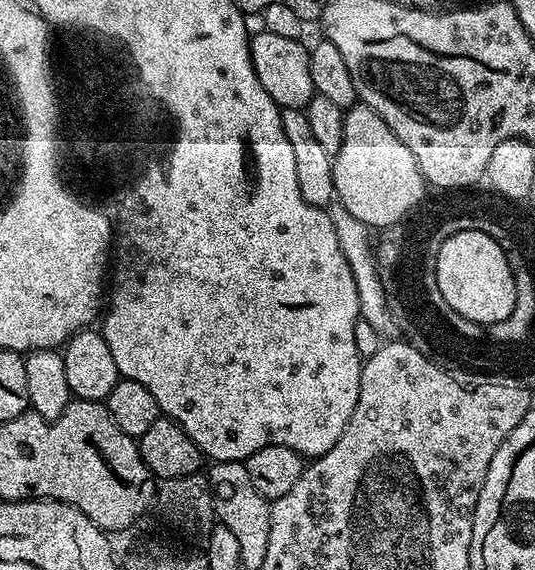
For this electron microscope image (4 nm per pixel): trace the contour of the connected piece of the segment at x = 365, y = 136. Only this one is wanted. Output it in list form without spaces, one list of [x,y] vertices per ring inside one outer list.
[[[364,104],[345,110],[343,128],[343,144],[339,152],[332,155],[336,201],[364,226],[388,228],[395,225],[402,211],[424,196],[422,183],[425,178],[415,156],[411,156],[411,148],[387,128],[379,112]]]

